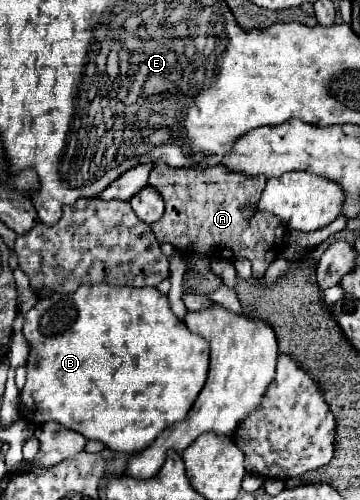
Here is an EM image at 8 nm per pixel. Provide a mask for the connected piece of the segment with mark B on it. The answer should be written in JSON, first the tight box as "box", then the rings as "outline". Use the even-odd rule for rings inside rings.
{"box":[19,284,209,452],"outline":[[[85,284],[73,294],[53,294],[49,298],[39,300],[29,312],[23,314],[23,334],[29,344],[29,360],[27,360],[27,382],[23,390],[19,392],[19,406],[21,414],[33,422],[33,424],[45,424],[45,422],[57,422],[69,430],[75,430],[83,434],[87,440],[99,440],[111,450],[119,452],[141,452],[147,446],[155,442],[155,438],[169,428],[171,424],[183,420],[195,402],[197,394],[201,392],[205,378],[207,378],[207,368],[209,368],[209,344],[197,334],[191,334],[183,322],[171,312],[169,300],[165,294],[161,294],[157,288],[121,288],[121,286],[109,286],[109,284]],[[25,400],[31,400],[33,406],[27,410]]]}

